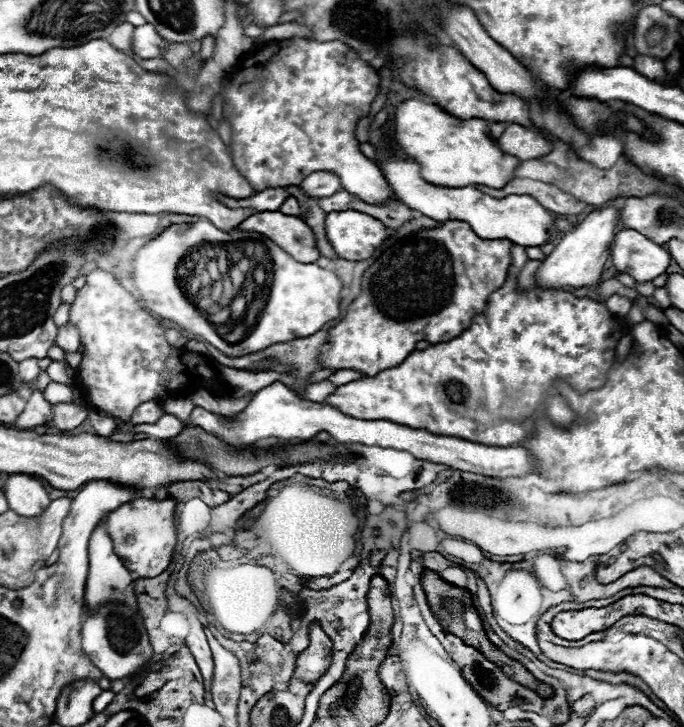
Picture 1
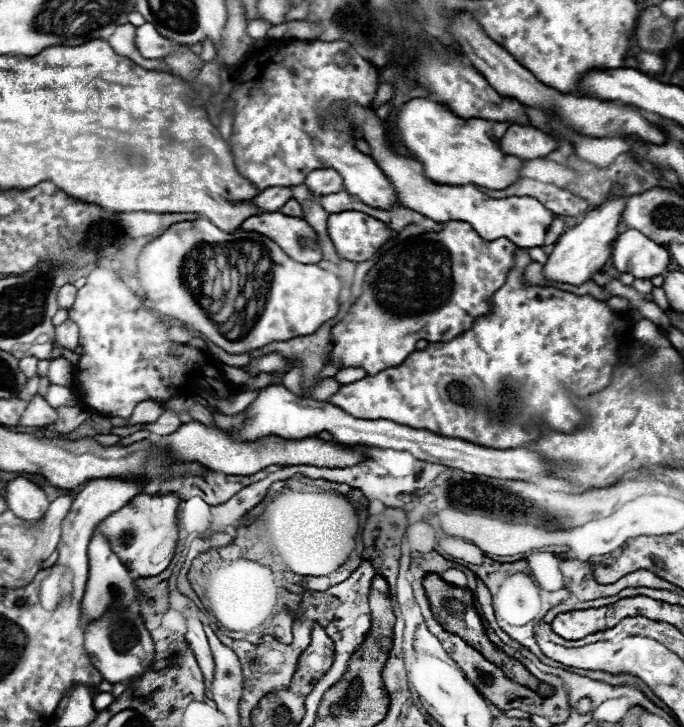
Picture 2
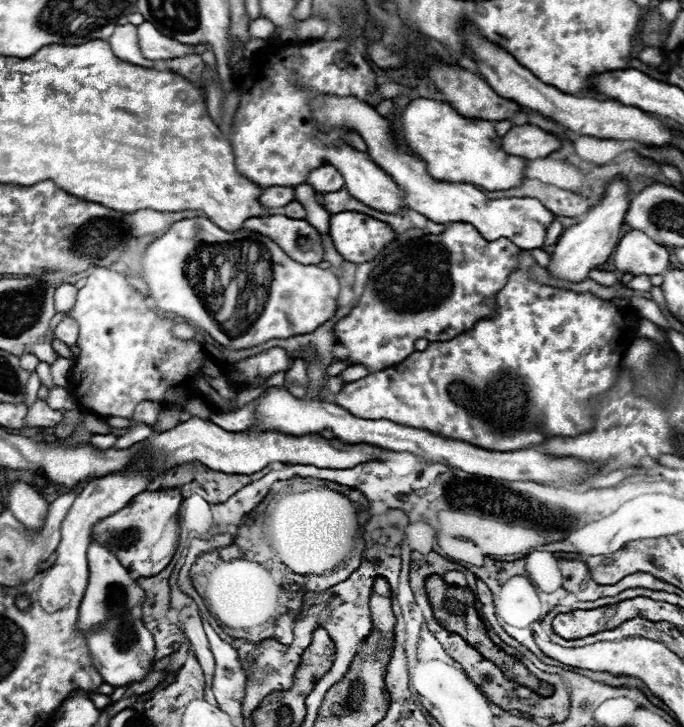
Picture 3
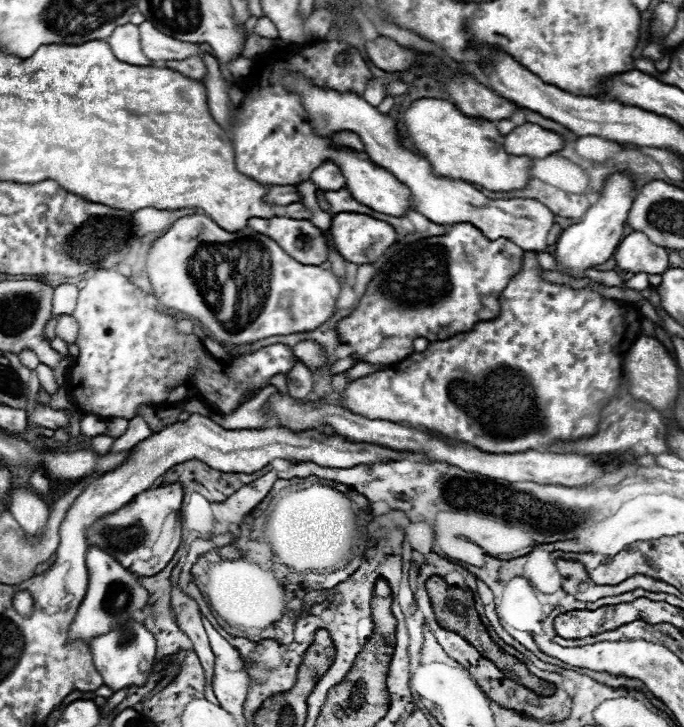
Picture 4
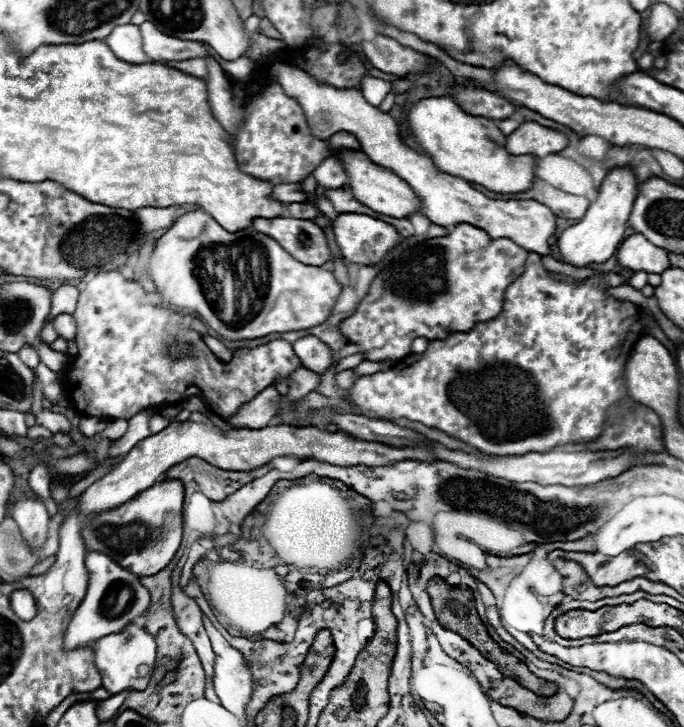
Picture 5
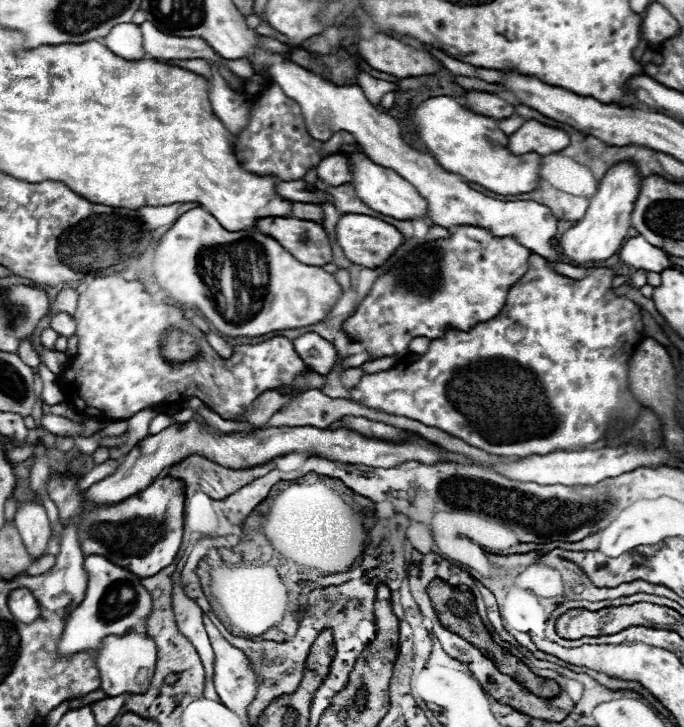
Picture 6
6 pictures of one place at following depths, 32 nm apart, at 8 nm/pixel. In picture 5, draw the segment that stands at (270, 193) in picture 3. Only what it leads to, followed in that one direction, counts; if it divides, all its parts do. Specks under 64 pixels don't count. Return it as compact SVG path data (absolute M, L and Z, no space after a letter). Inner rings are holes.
M292 182L292 184L276 184L272 190L272 196L280 200L282 204L292 204L292 202L306 202L308 196L302 192L302 182Z

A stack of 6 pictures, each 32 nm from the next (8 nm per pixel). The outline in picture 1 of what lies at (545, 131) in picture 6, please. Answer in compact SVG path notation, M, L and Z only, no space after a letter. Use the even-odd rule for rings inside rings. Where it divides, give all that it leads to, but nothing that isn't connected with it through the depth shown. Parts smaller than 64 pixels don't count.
M510 124L498 138L498 146L504 154L516 156L520 160L532 160L546 156L552 150L552 142L542 136L542 132L524 128L520 124Z

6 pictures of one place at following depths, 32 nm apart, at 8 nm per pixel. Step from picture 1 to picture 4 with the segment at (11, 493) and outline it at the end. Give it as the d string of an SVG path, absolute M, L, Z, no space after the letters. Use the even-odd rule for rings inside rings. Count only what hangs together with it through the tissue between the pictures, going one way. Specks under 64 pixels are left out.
M26 488L12 492L8 510L28 538L42 538L48 522L48 506L38 494Z

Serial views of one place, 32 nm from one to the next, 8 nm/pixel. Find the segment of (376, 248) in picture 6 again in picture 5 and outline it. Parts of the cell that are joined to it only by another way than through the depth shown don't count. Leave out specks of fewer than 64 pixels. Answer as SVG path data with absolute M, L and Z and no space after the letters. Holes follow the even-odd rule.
M340 214L334 222L334 236L342 256L362 266L382 262L402 240L394 226L366 214Z

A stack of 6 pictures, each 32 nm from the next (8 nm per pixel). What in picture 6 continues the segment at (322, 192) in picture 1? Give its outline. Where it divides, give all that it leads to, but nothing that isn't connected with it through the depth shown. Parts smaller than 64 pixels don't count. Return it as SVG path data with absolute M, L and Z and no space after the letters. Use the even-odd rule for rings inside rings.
M338 152L332 156L326 156L318 166L318 178L330 186L340 186L352 180L352 170L348 158Z

